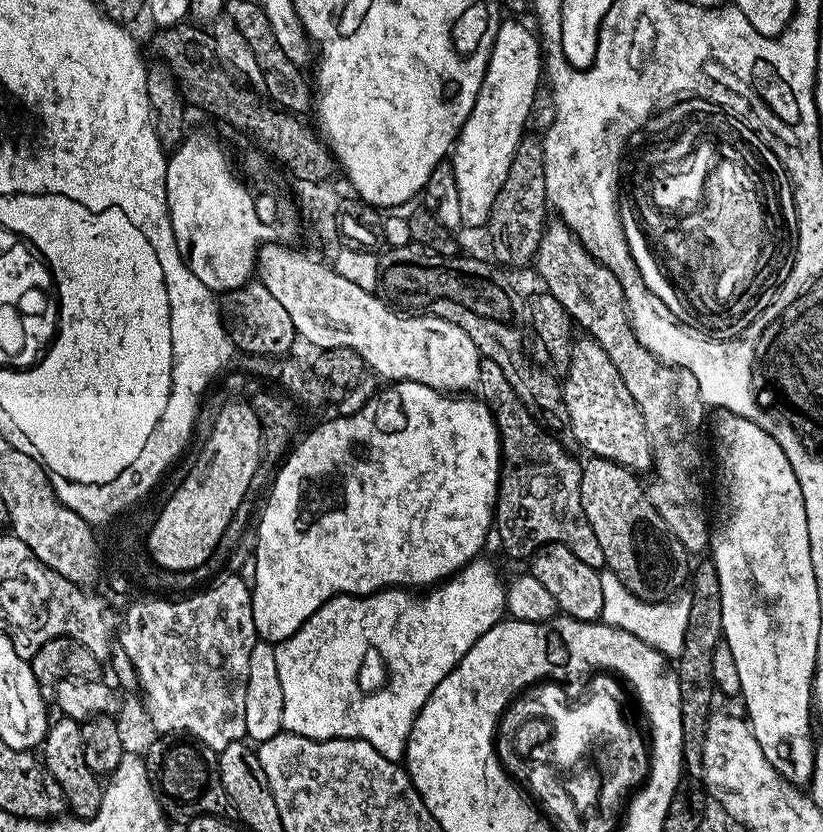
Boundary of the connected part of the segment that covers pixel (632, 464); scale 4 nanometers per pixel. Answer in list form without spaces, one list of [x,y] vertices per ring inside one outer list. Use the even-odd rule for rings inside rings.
[[[582,336],[571,345],[568,352],[570,364],[568,374],[562,382],[563,400],[566,402],[568,425],[571,436],[586,449],[589,455],[604,457],[614,461],[624,468],[629,468],[637,474],[653,469],[652,447],[650,446],[649,434],[646,430],[645,419],[642,416],[638,404],[630,395],[622,374],[615,369],[614,362],[610,361],[609,355],[602,350],[601,346],[593,337]]]

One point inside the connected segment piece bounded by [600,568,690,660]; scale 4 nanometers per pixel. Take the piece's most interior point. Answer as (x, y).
(662, 624)

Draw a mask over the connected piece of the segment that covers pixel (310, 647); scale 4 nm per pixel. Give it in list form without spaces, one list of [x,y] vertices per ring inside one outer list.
[[[477,558],[471,560],[456,575],[449,576],[447,580],[423,594],[399,587],[370,592],[367,596],[333,596],[291,638],[279,641],[275,645],[278,678],[282,681],[283,731],[293,732],[302,738],[311,740],[365,740],[370,742],[370,746],[374,746],[374,750],[378,750],[378,754],[382,754],[382,758],[397,762],[403,761],[404,751],[408,745],[408,731],[411,730],[422,706],[438,686],[438,682],[442,682],[442,678],[446,678],[446,674],[453,672],[458,666],[458,662],[470,650],[470,646],[474,646],[474,642],[478,642],[478,638],[482,638],[482,634],[486,634],[486,630],[490,630],[495,624],[500,623],[505,615],[505,591],[505,581],[503,579],[500,581],[499,574],[484,561],[484,558]]]

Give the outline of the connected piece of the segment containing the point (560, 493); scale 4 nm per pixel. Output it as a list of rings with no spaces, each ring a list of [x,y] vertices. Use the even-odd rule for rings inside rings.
[[[481,359],[478,378],[479,395],[492,411],[500,435],[500,486],[496,490],[494,532],[500,535],[505,554],[528,558],[544,544],[561,544],[582,558],[586,566],[603,569],[605,562],[598,534],[590,530],[590,522],[582,510],[581,461],[576,461],[533,416],[522,398],[514,394],[514,386],[502,374],[498,362]]]

